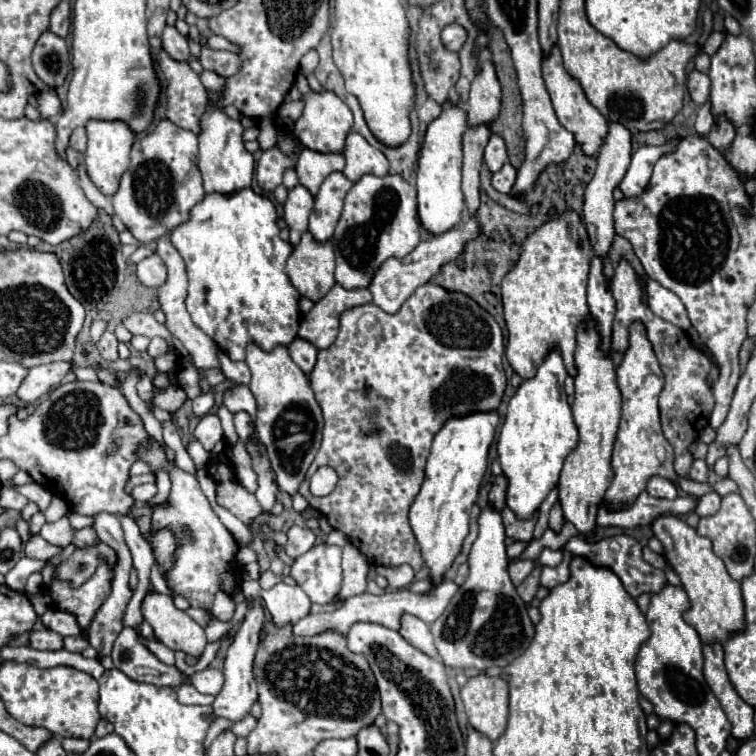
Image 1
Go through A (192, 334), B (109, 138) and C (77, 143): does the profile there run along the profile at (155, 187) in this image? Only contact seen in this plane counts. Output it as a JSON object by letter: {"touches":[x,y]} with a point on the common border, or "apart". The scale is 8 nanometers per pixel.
{"A":{"touches":[160,236]},"B":{"touches":[120,178]},"C":"apart"}

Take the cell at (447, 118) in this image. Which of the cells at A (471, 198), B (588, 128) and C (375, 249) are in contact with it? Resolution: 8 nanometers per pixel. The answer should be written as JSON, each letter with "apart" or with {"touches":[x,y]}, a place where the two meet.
{"A":{"touches":[461,169]},"B":"apart","C":{"touches":[417,206]}}

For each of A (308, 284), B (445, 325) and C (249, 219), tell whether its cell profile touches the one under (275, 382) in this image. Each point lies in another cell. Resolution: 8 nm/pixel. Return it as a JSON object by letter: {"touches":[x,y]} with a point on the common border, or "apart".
{"A":"apart","B":{"touches":[321,433]},"C":{"touches":[261,347]}}

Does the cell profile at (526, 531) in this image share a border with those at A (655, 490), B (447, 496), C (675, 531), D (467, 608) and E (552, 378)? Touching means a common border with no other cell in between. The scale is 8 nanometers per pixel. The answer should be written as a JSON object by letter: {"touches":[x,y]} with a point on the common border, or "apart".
{"A":"apart","B":"apart","C":"apart","D":{"touches":[503,523]},"E":{"touches":[517,515]}}

